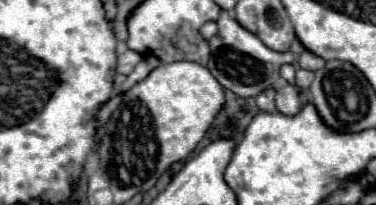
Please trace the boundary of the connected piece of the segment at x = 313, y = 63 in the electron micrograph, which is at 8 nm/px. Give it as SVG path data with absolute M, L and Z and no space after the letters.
M304 50L304 52L298 56L298 66L300 66L300 68L306 68L306 70L320 70L324 64L326 64L326 62L324 62L320 56L316 56L316 54L308 52L308 50Z

